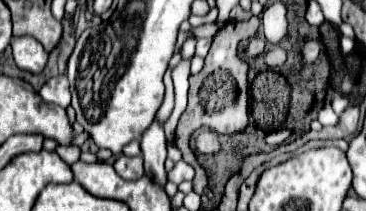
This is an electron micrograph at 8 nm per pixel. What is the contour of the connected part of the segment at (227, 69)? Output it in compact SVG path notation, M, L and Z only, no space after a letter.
M252 17L250 21L228 21L222 29L218 29L210 53L206 57L204 69L196 75L190 75L190 93L188 93L188 107L182 113L176 129L174 145L182 151L182 159L196 169L194 177L194 191L198 195L208 193L208 175L204 167L200 167L194 151L190 149L190 137L200 127L210 127L216 133L238 133L248 127L250 115L250 83L248 83L248 63L242 61L236 53L236 47L242 39L254 37L260 27L260 19Z

